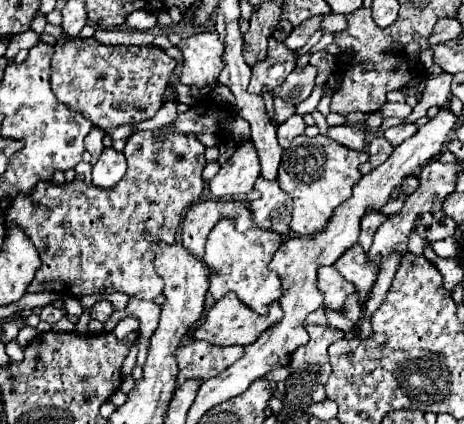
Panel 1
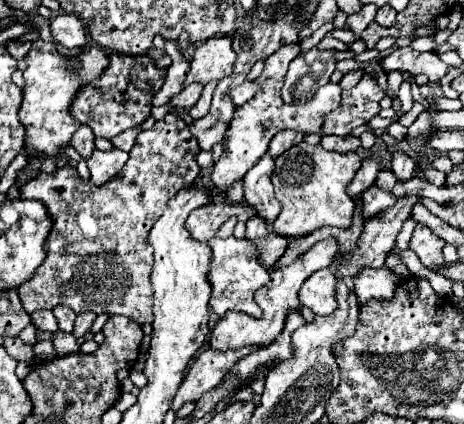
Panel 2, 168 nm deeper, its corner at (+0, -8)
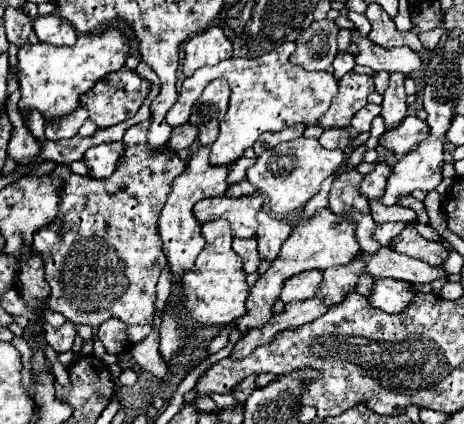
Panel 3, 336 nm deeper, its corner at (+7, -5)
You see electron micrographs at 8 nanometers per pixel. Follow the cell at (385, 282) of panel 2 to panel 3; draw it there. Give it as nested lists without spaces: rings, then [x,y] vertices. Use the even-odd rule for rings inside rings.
[[[378,279],[374,281],[374,289],[368,301],[386,313],[400,313],[404,311],[404,307],[408,307],[412,297],[414,297],[414,289],[410,283]]]

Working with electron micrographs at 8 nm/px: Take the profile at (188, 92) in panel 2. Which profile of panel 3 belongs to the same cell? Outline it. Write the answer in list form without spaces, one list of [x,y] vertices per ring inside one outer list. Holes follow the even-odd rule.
[[[284,43],[270,53],[254,59],[232,57],[220,61],[220,65],[214,67],[200,67],[192,77],[184,81],[186,89],[182,83],[182,91],[176,103],[165,116],[166,122],[171,127],[187,123],[192,103],[196,101],[202,87],[212,79],[222,77],[230,85],[230,100],[228,113],[219,125],[218,138],[211,145],[210,161],[214,165],[224,165],[242,157],[244,149],[252,147],[266,131],[282,131],[284,127],[292,127],[294,123],[318,123],[318,119],[328,111],[332,97],[338,93],[338,81],[328,71],[306,71],[300,69],[300,65],[292,65],[288,59],[294,49],[296,43]]]

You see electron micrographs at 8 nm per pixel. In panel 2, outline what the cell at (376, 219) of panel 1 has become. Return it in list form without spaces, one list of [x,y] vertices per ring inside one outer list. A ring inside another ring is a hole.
[[[377,186],[369,188],[363,192],[363,218],[371,218],[377,216],[379,212],[385,212],[387,208],[391,208],[391,204],[395,204],[395,196],[391,192],[385,192]]]

